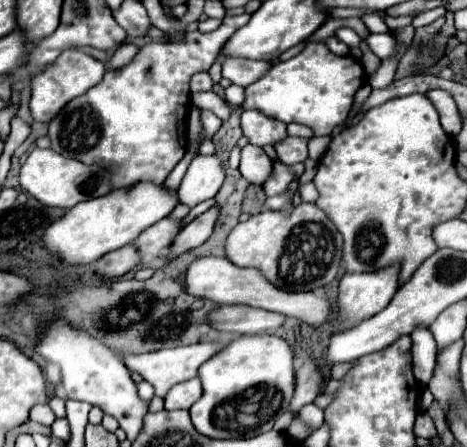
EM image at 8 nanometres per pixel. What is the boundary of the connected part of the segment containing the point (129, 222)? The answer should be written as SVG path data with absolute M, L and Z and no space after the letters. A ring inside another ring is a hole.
M152 181L136 183L128 187L128 191L112 189L108 195L78 203L62 219L50 223L46 235L42 235L42 243L46 249L56 253L70 265L88 265L92 261L98 261L102 255L116 251L118 247L134 243L134 239L144 229L168 217L176 205L180 205L178 191L156 185Z

